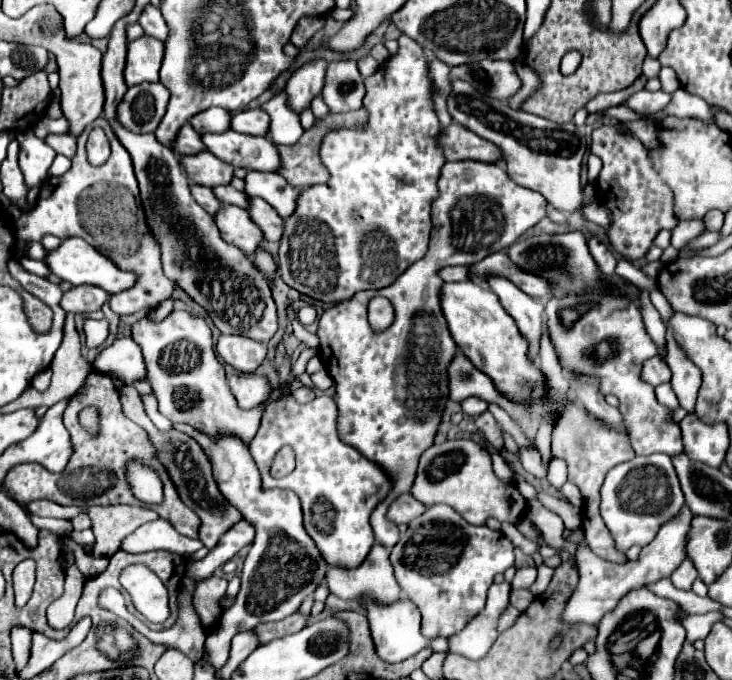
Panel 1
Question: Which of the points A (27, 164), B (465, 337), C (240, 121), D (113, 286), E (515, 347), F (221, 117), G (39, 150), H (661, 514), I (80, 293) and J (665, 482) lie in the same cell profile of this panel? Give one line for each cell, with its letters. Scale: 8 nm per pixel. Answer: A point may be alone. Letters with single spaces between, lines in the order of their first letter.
A G
B E
C
D
F
H J
I

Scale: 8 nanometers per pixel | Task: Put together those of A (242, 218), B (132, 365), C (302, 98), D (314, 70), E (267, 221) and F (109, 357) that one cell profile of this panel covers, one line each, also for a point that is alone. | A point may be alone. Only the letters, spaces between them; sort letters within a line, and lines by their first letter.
A
B F
C D
E

